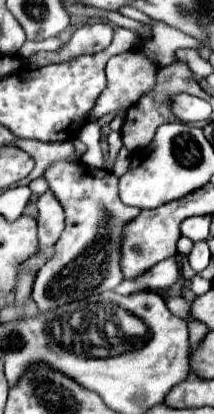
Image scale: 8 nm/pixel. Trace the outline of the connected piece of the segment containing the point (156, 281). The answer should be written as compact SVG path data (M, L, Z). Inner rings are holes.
M167 258L147 270L145 274L133 278L133 280L123 280L115 292L117 294L133 294L139 290L163 290L171 286L179 278L179 264L175 258Z

